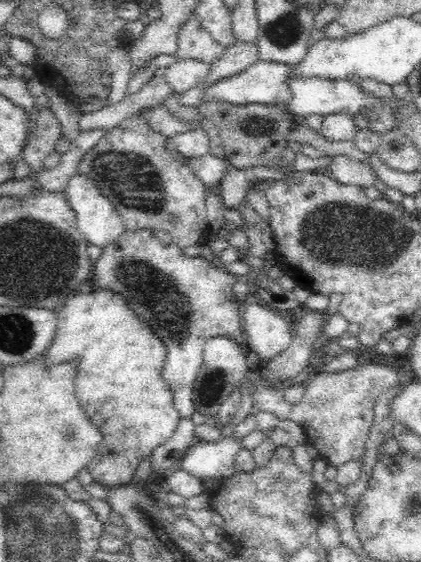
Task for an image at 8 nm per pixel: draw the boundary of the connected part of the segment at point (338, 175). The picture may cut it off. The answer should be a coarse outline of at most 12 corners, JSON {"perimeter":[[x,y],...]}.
{"perimeter":[[331,157],[324,173],[347,186],[368,188],[376,182],[369,164]]}

